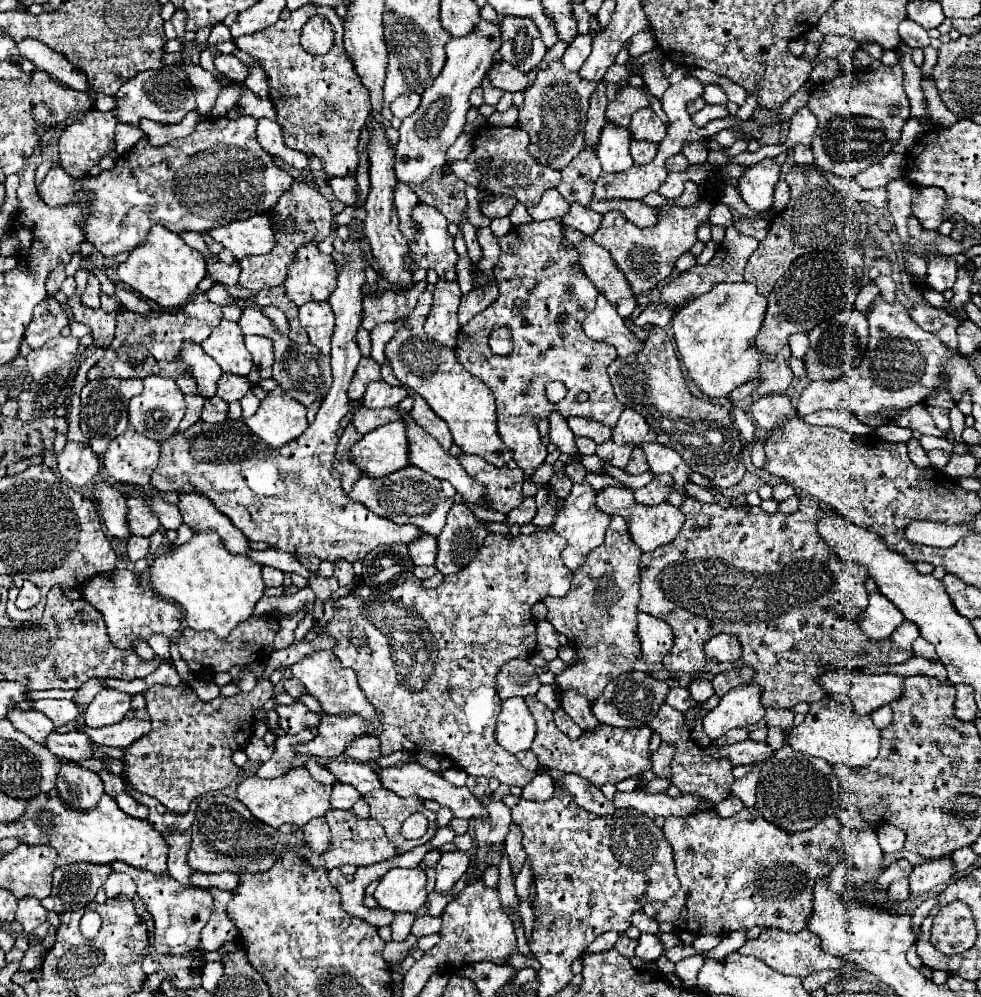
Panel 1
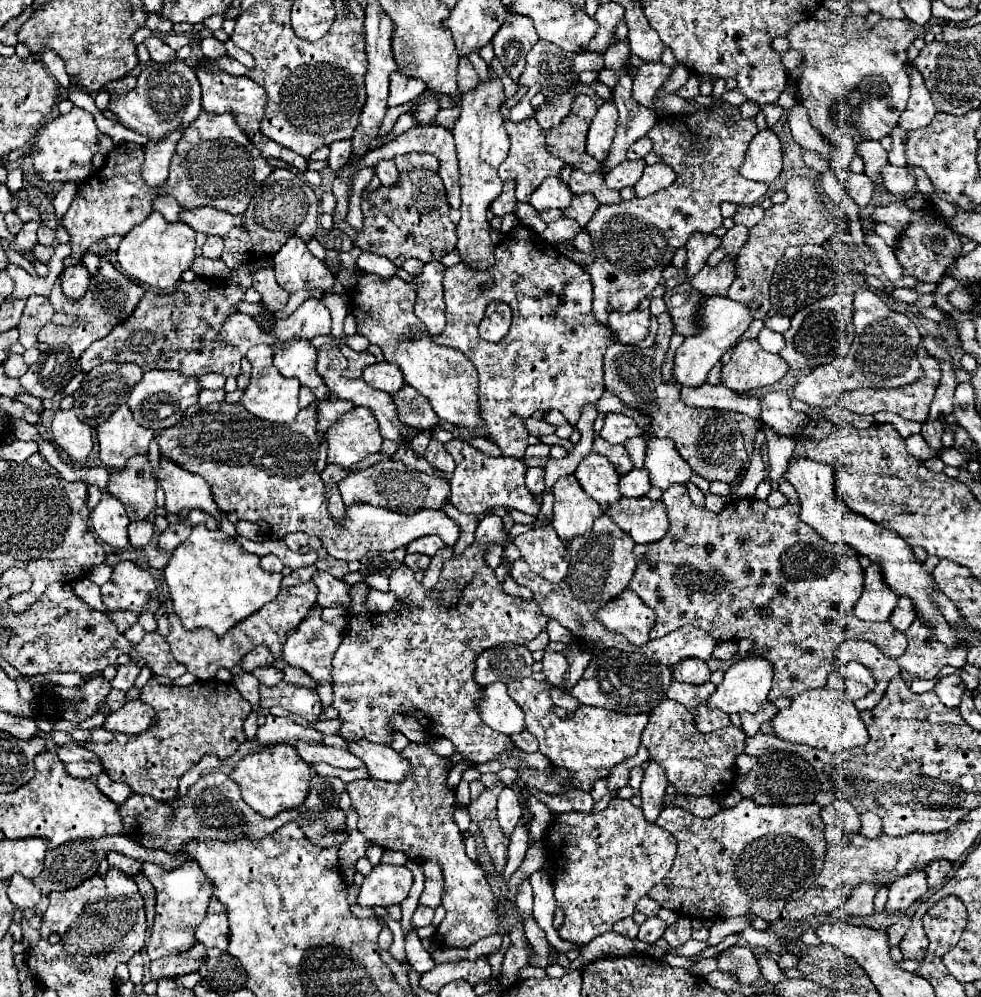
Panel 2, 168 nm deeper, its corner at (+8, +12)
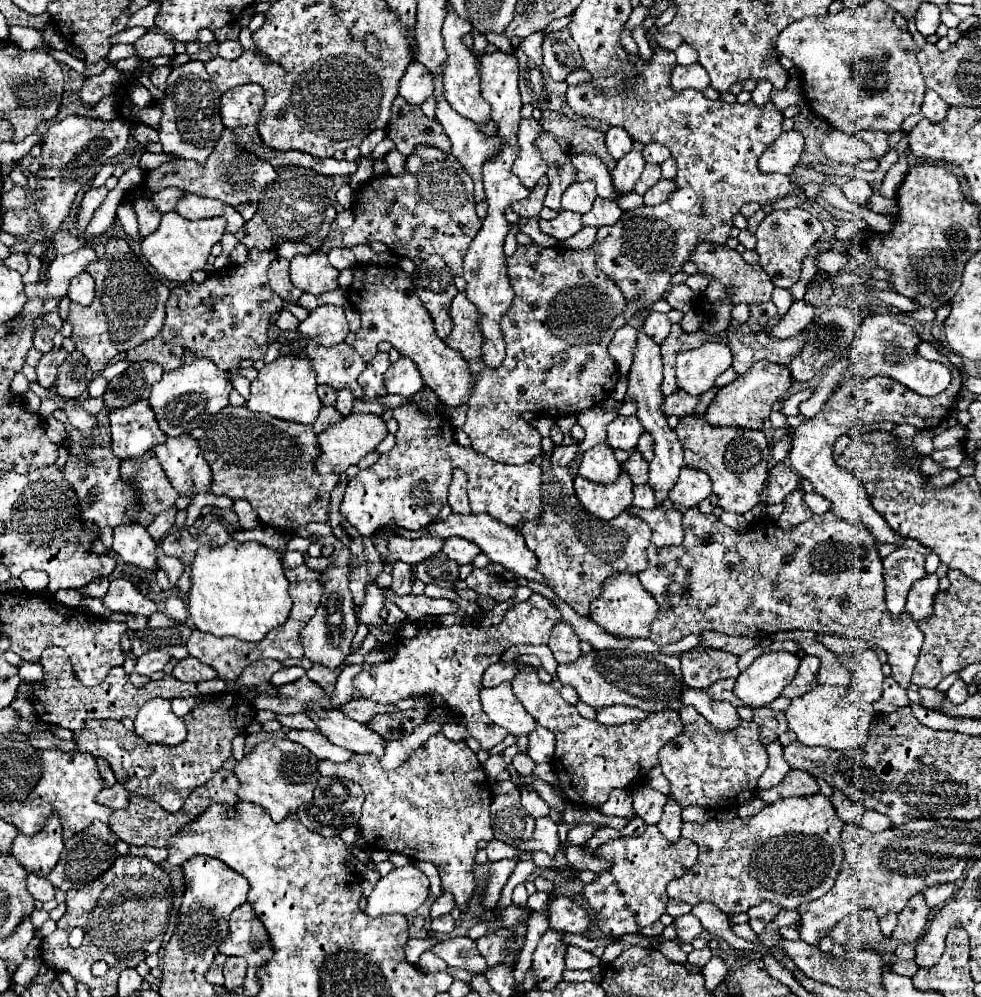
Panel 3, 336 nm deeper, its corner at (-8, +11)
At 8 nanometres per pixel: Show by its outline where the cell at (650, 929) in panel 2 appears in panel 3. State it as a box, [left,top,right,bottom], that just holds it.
[674,914,704,942]

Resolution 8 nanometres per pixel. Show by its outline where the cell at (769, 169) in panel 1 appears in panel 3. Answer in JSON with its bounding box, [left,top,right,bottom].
[758,130,804,174]

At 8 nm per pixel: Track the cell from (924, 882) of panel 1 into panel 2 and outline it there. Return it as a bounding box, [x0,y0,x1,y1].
[886,871,928,913]

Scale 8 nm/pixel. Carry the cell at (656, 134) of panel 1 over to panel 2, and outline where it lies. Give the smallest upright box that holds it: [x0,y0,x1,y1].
[600,75,658,175]

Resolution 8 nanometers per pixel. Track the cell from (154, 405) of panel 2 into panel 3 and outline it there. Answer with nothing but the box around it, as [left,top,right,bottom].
[148,358,232,436]

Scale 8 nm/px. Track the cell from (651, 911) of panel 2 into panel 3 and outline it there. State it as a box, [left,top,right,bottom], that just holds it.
[666,898,692,918]

